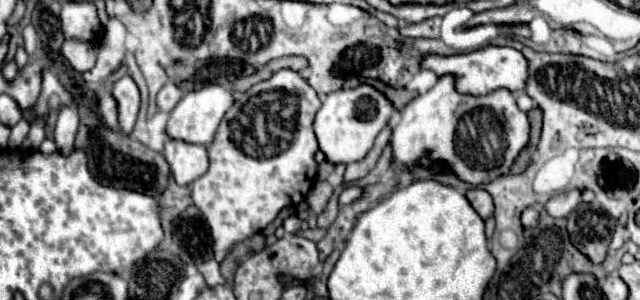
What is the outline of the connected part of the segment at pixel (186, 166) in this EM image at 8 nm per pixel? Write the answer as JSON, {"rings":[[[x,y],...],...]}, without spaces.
{"rings":[[[167,140],[163,156],[171,166],[171,174],[179,186],[189,186],[195,178],[207,172],[207,150],[199,144],[185,144],[179,140]]]}

